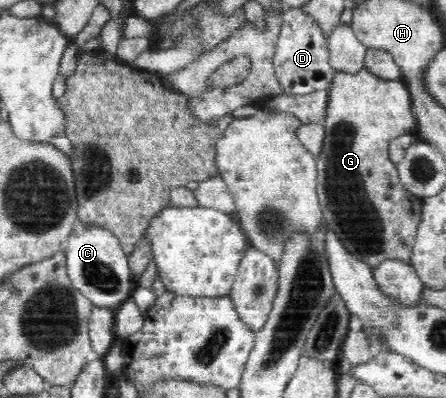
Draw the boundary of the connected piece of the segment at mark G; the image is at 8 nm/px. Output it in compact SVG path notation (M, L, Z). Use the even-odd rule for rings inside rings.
M366 67L360 68L354 74L336 71L332 84L328 88L328 105L326 108L326 117L322 121L324 125L324 142L322 150L316 157L317 159L317 194L319 198L320 208L323 209L324 222L328 224L329 229L338 239L349 254L360 259L361 262L368 263L370 267L378 267L385 260L398 259L410 262L415 245L417 228L421 217L421 206L423 199L412 195L408 190L405 190L399 178L398 168L392 163L390 153L388 151L390 140L396 139L396 136L415 134L417 132L416 115L413 112L413 104L410 91L405 83L401 80L382 80L372 74Z

